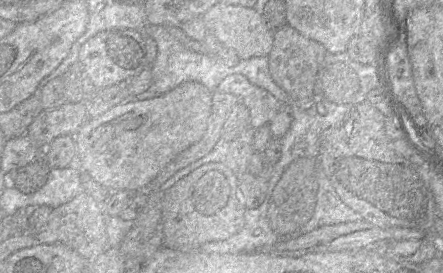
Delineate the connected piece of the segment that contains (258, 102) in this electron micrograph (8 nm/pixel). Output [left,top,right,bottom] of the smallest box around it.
[216,75,293,139]

